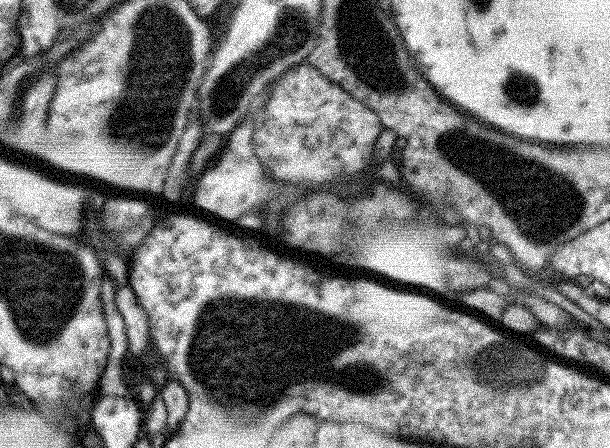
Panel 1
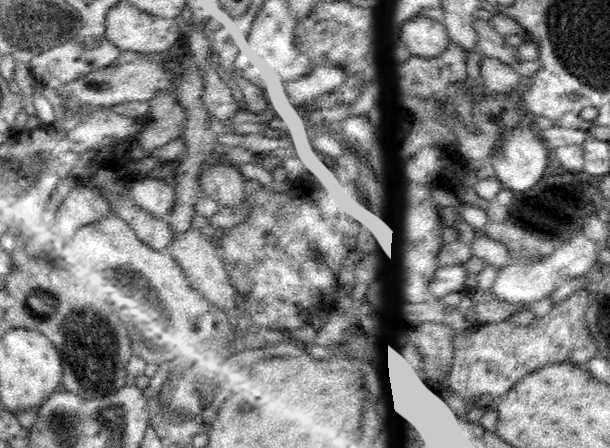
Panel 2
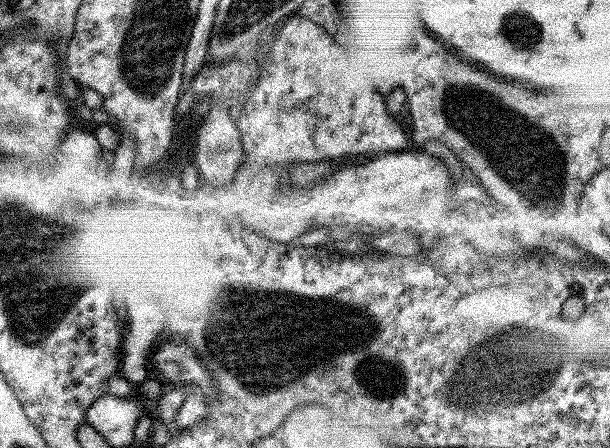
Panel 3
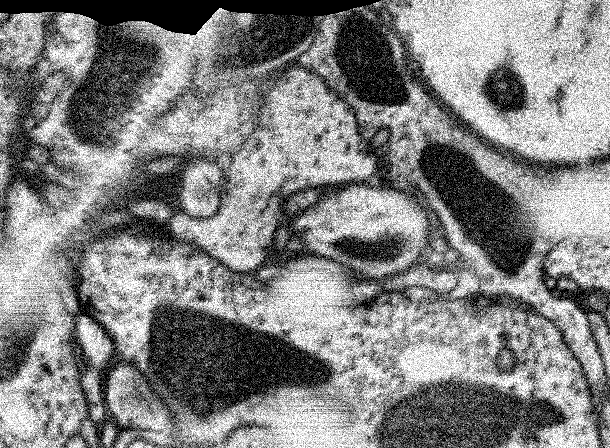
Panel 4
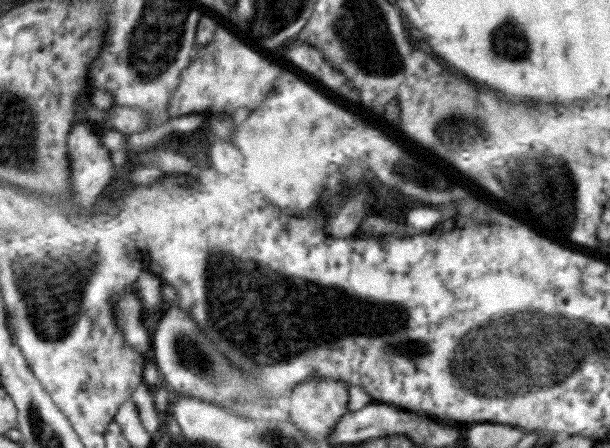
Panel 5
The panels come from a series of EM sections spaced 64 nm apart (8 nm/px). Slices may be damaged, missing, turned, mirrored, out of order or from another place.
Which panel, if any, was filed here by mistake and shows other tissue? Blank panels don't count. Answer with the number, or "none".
2

